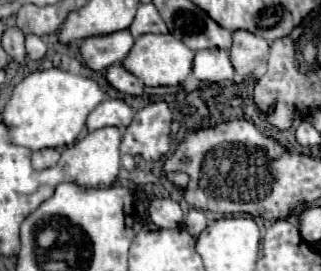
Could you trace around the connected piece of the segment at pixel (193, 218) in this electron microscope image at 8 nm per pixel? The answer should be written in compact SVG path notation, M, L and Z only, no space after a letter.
M189 211L189 213L187 213L187 217L185 217L185 229L187 229L193 237L197 237L205 227L207 227L207 219L205 219L203 211Z

